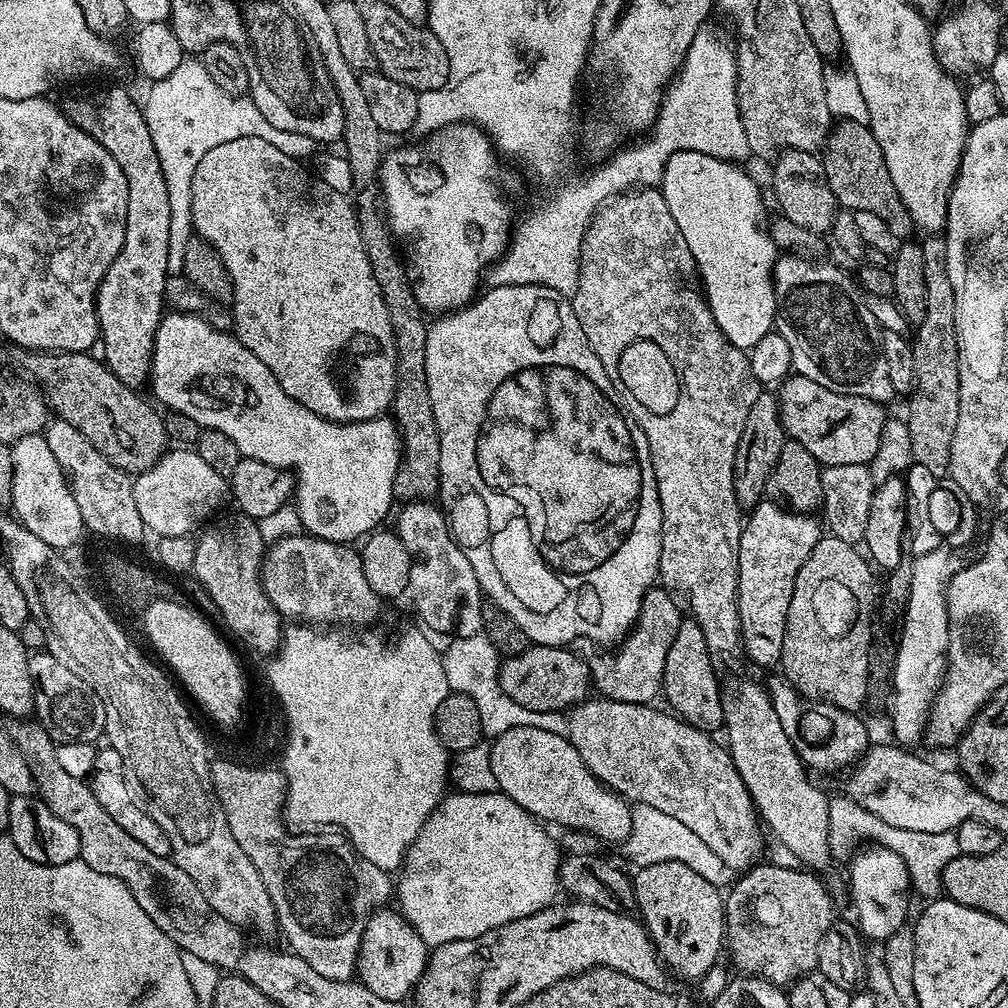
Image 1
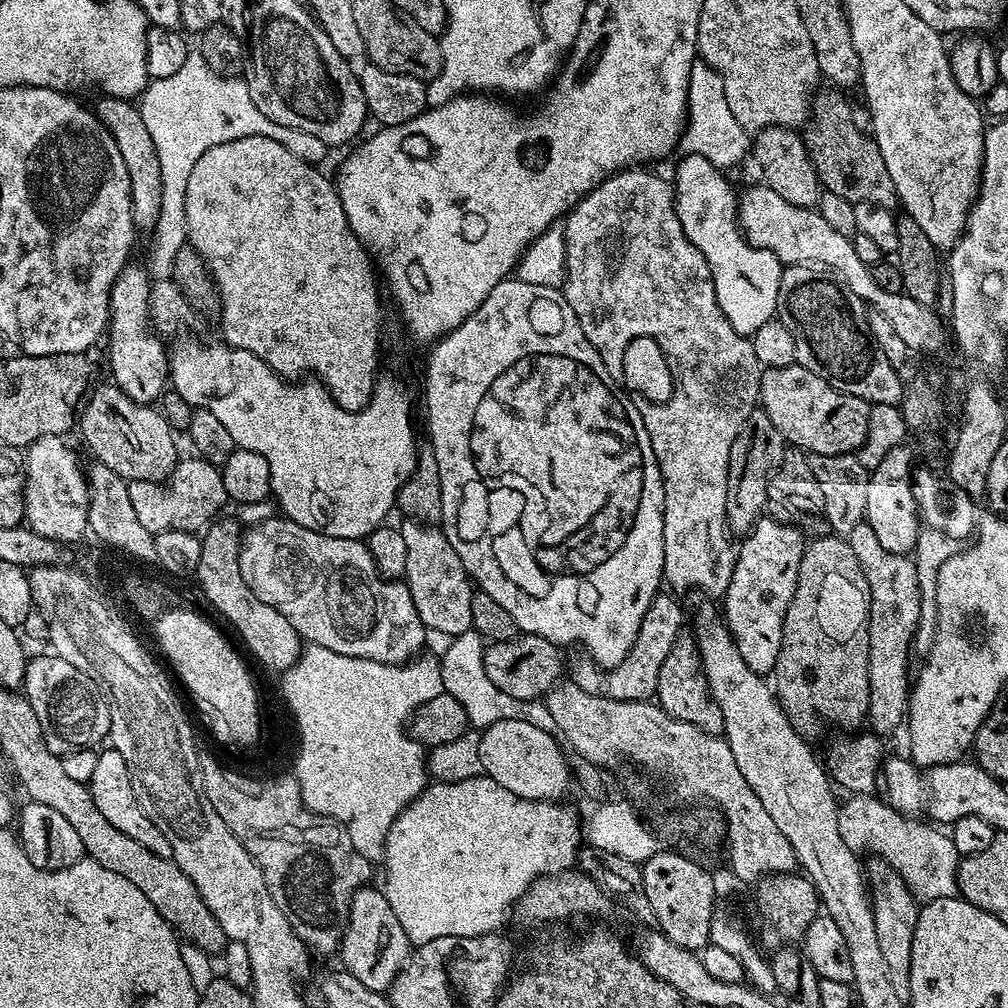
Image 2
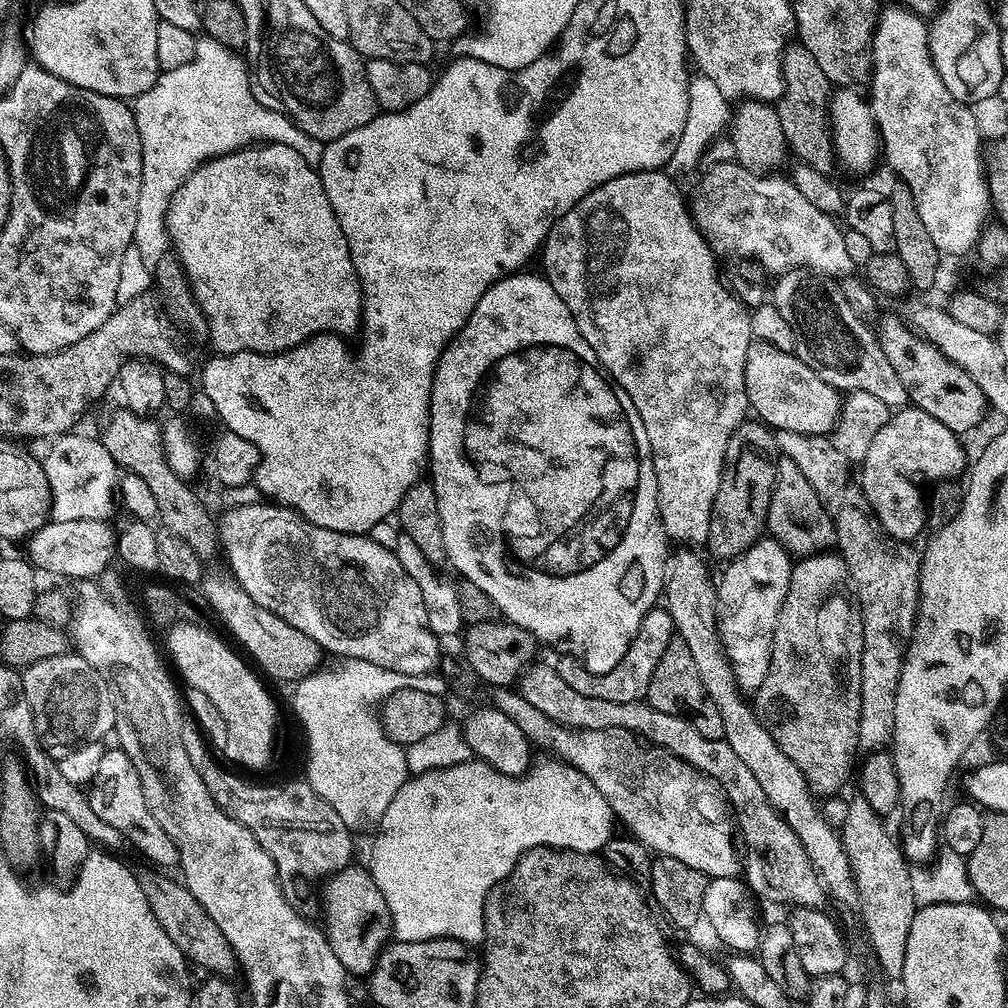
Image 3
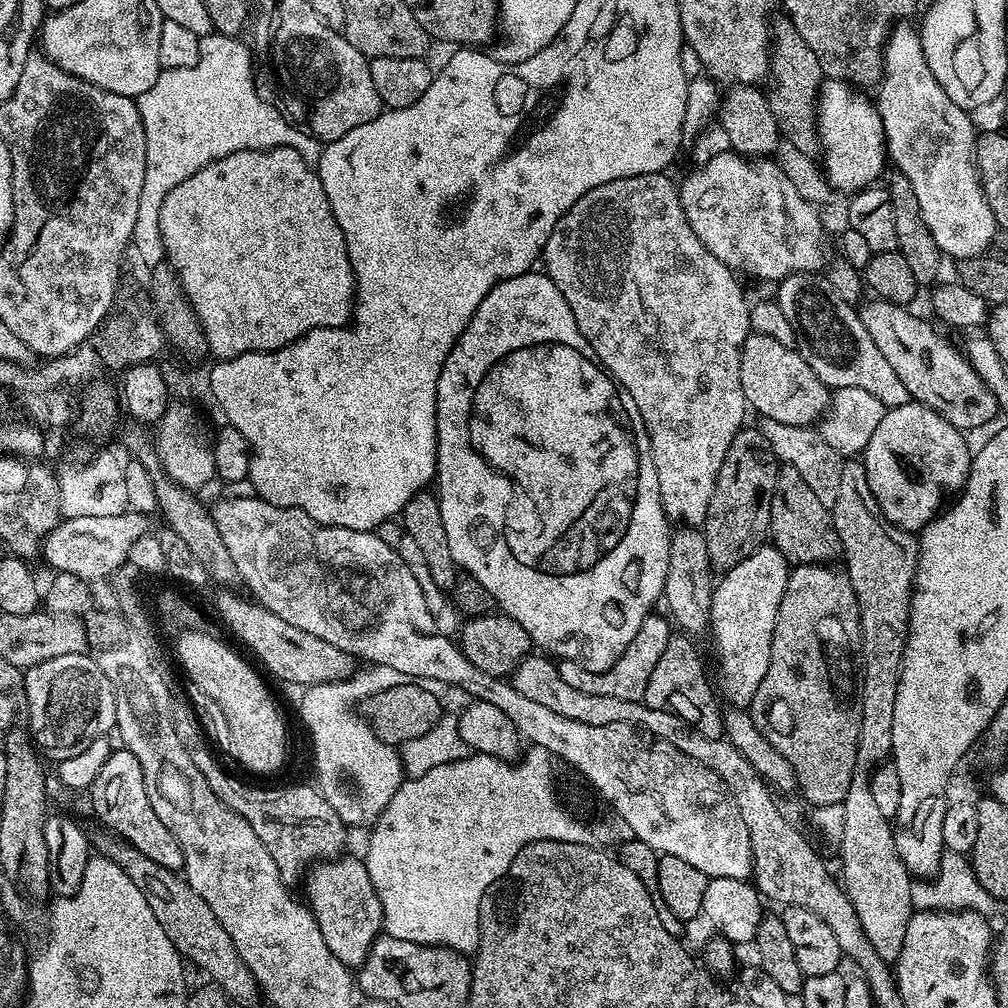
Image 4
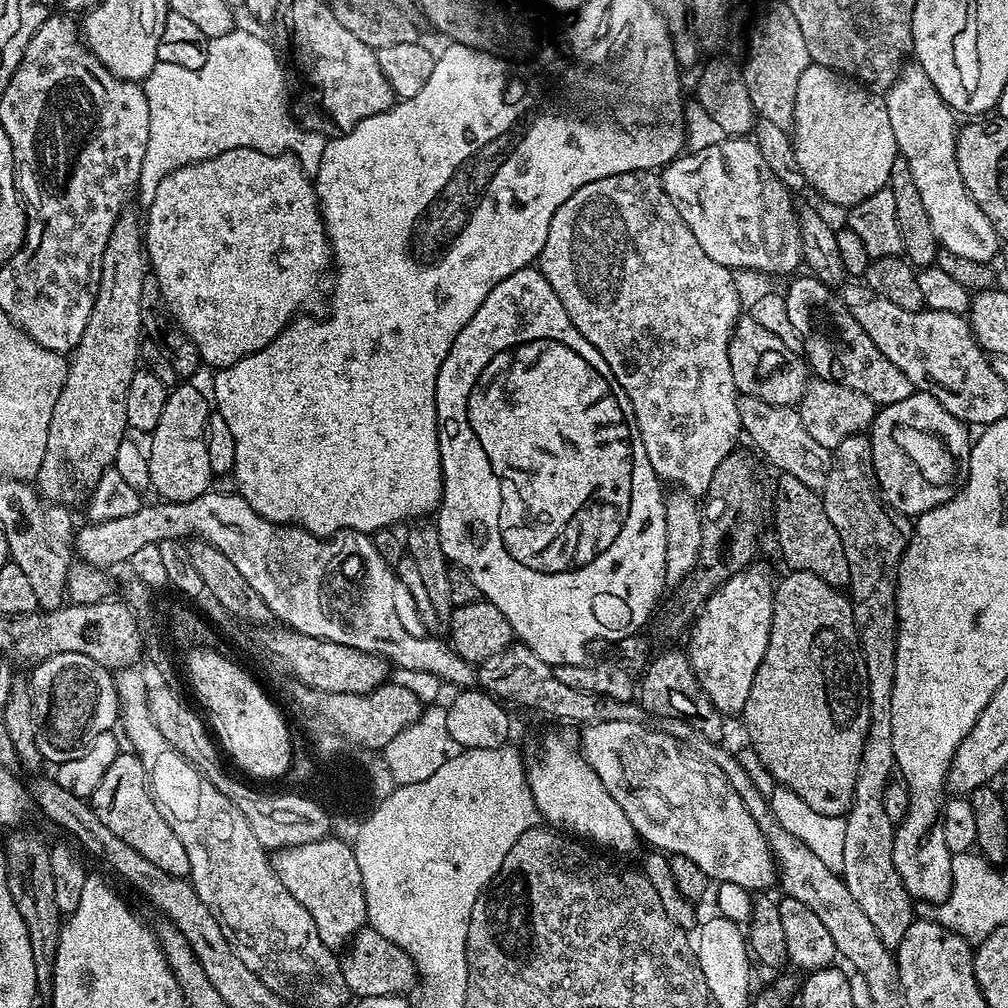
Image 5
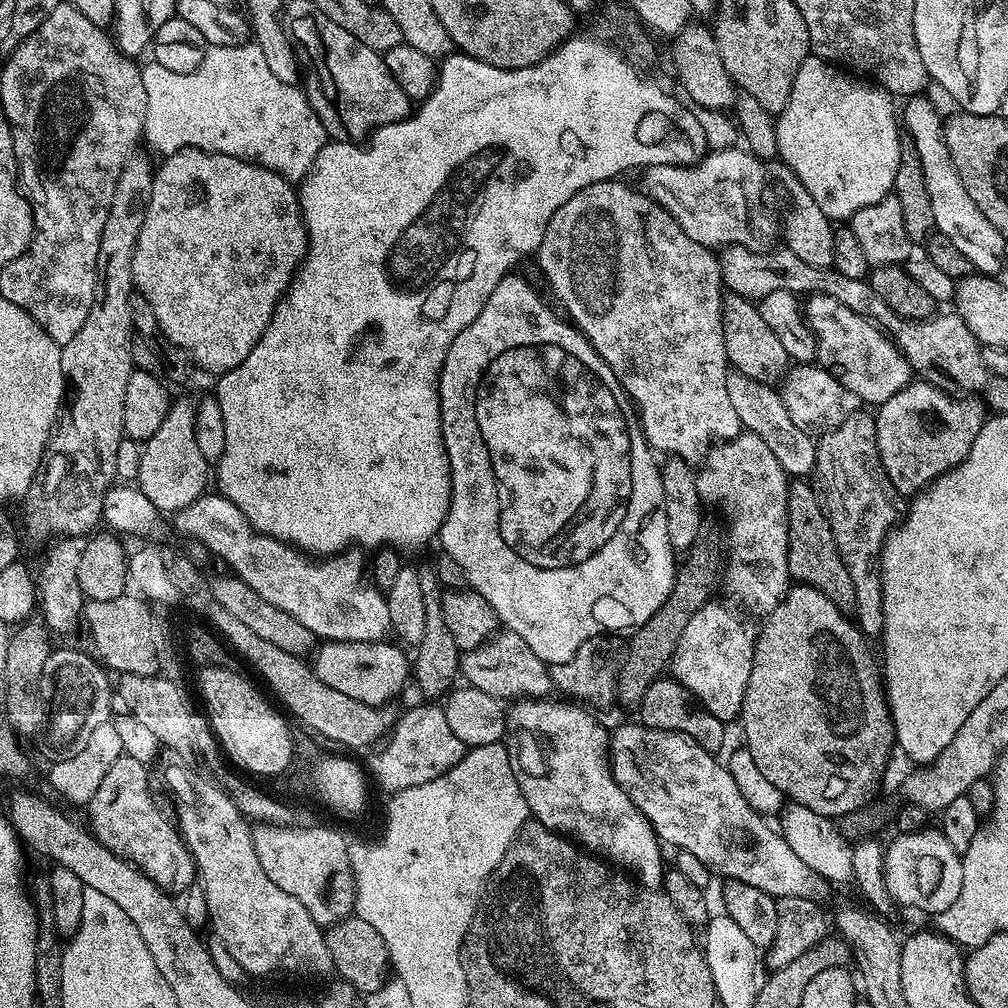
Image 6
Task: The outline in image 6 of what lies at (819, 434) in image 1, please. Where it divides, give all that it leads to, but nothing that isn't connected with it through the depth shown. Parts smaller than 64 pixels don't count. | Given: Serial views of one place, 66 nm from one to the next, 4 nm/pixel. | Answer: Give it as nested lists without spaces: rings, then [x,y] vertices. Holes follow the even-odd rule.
[[[728,294],[724,297],[724,341],[728,363],[739,375],[754,378],[759,384],[776,386],[783,381],[790,368],[790,357],[778,342],[774,330],[766,326],[759,307],[743,296]]]

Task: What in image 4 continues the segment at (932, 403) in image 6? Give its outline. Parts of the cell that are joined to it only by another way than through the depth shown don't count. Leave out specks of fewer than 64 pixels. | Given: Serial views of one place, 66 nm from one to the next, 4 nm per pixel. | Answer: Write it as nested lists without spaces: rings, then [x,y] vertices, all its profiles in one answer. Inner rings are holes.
[[[909,402],[889,408],[885,411],[882,422],[878,422],[878,430],[870,438],[862,453],[864,477],[868,483],[867,491],[872,492],[871,499],[881,517],[894,528],[901,528],[903,532],[919,534],[924,527],[936,519],[941,511],[940,503],[947,492],[959,493],[968,480],[968,471],[972,469],[973,453],[968,452],[968,444],[964,441],[965,433],[955,428],[946,418],[942,418],[932,408],[924,404]]]

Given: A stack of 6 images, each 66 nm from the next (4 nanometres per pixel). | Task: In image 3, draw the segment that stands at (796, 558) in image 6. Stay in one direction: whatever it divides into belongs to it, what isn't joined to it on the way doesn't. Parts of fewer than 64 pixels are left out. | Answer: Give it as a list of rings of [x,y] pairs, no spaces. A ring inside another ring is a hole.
[[[781,455],[776,461],[776,481],[772,487],[770,510],[768,511],[767,531],[773,539],[780,541],[793,557],[817,556],[820,552],[829,551],[836,542],[836,521],[833,513],[824,507],[824,503],[814,494],[814,486],[806,480],[806,474],[790,460],[788,456]]]

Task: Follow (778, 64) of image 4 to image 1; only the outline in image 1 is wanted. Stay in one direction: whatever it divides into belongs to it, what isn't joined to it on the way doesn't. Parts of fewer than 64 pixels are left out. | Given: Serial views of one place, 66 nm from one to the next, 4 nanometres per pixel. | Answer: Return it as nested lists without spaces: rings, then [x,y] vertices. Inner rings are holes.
[[[841,119],[828,133],[828,142],[822,149],[822,159],[826,182],[830,182],[830,190],[834,190],[834,198],[841,209],[848,209],[853,213],[870,210],[870,214],[878,214],[878,218],[882,218],[882,222],[890,226],[894,235],[911,237],[908,235],[914,232],[914,225],[910,210],[906,210],[902,198],[898,198],[894,178],[890,178],[890,170],[886,170],[882,146],[878,146],[878,138],[874,138],[867,123]]]

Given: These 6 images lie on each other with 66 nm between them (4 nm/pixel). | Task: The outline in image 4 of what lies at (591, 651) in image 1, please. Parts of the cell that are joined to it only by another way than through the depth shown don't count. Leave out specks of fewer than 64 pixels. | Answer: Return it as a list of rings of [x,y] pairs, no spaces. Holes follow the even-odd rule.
[[[650,614],[642,622],[642,626],[638,626],[638,634],[634,634],[630,646],[626,646],[626,650],[620,655],[618,662],[614,662],[614,666],[610,666],[610,670],[591,672],[578,662],[560,660],[558,667],[562,679],[568,685],[574,686],[574,690],[582,690],[582,694],[602,694],[606,698],[618,698],[626,702],[643,701],[646,694],[646,682],[650,682],[650,673],[654,670],[658,658],[662,658],[662,654],[666,650],[666,642],[670,642],[670,638],[674,634],[669,617],[656,615]]]

